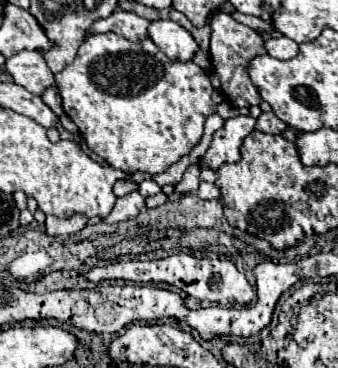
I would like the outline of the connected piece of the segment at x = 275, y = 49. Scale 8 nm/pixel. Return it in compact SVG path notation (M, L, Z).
M283 35L277 37L277 39L275 37L267 39L265 41L265 49L275 59L291 59L291 57L295 57L299 53L299 45L293 39L283 37Z

